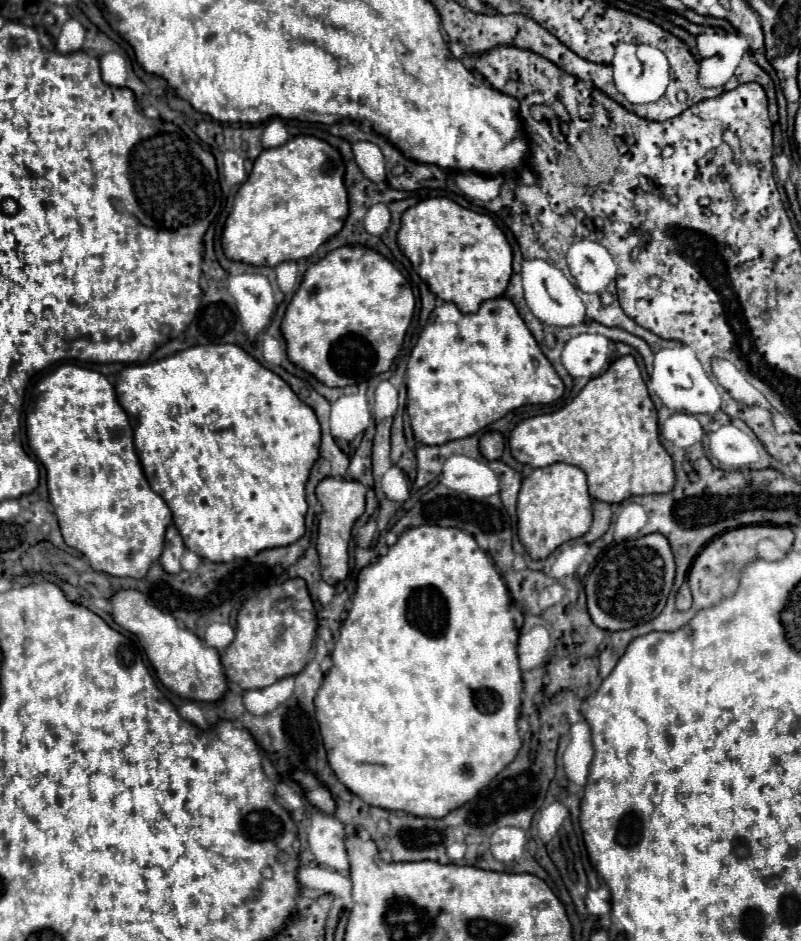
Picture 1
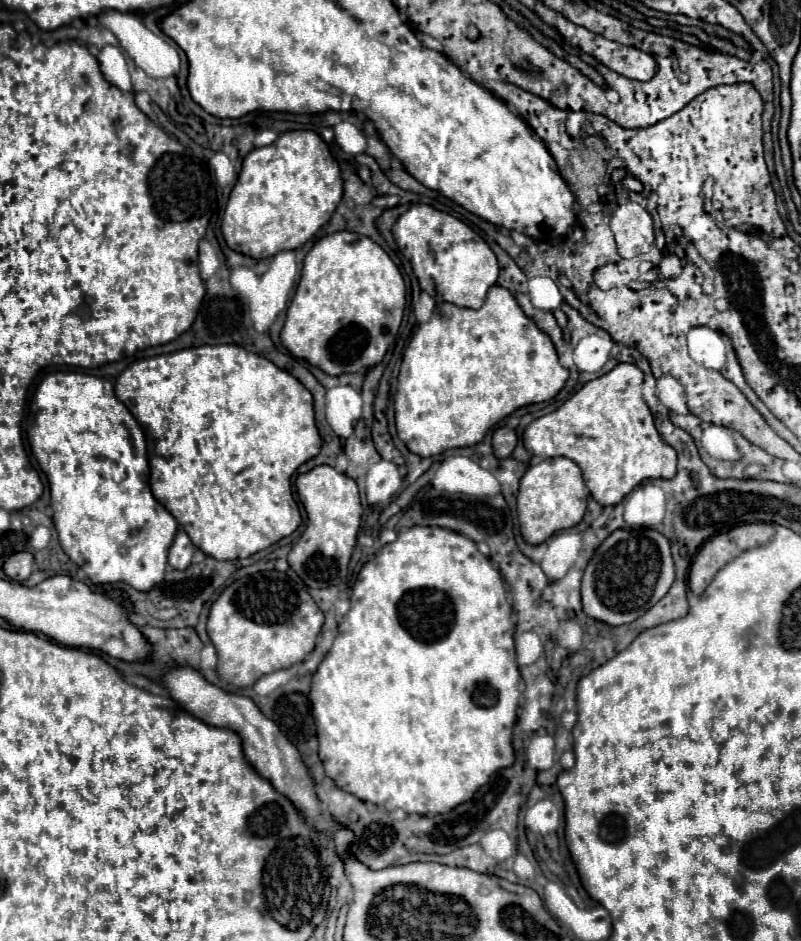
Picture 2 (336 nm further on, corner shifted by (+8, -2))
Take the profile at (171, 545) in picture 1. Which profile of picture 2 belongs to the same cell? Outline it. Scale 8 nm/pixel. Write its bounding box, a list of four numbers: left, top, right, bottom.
[168,530,194,570]

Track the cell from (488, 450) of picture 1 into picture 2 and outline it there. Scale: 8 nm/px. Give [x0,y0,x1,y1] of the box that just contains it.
[492,426,518,458]

